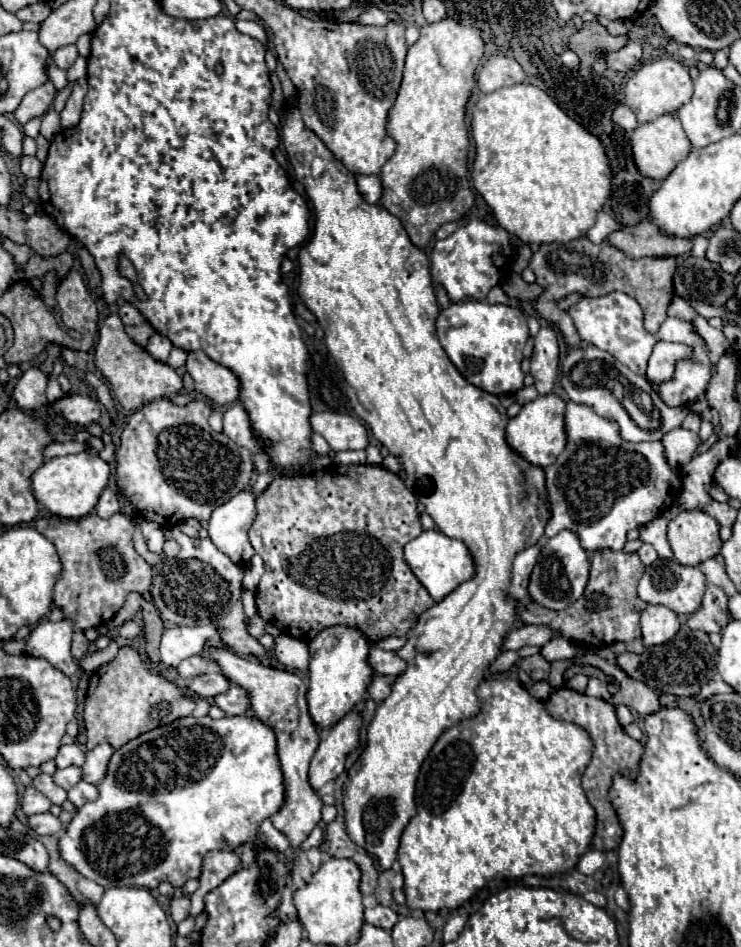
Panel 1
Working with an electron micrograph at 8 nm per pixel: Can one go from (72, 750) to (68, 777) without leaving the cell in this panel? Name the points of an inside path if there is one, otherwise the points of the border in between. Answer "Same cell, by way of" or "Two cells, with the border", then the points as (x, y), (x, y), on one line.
Two cells, with the border (58, 769), (69, 768), (72, 766), (81, 767)

